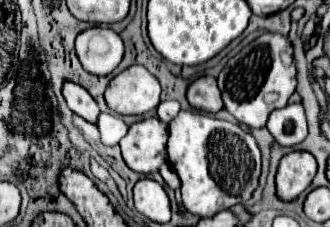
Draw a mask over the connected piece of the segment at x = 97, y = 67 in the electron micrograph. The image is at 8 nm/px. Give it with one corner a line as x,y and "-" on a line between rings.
90,27
76,37
76,55
92,75
110,75
124,57
124,43
108,27

